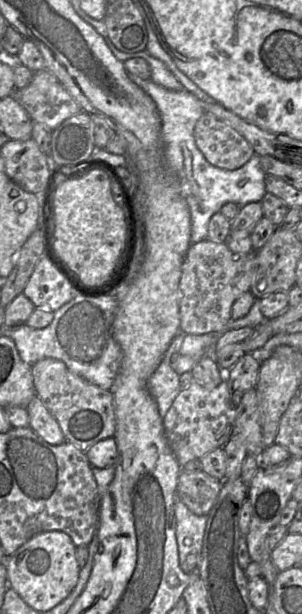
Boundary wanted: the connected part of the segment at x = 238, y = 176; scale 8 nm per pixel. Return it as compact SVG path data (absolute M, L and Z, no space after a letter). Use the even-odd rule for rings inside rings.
M131 72L127 75L154 100L160 113L162 156L168 171L183 185L183 196L191 216L191 244L208 238L210 218L220 212L224 204L232 202L244 206L251 202L262 202L267 193L265 188L267 174L261 167L261 156L254 153L243 167L225 170L210 164L198 149L194 129L197 121L205 113L204 102L187 90L173 91L155 84L152 80L141 79Z

